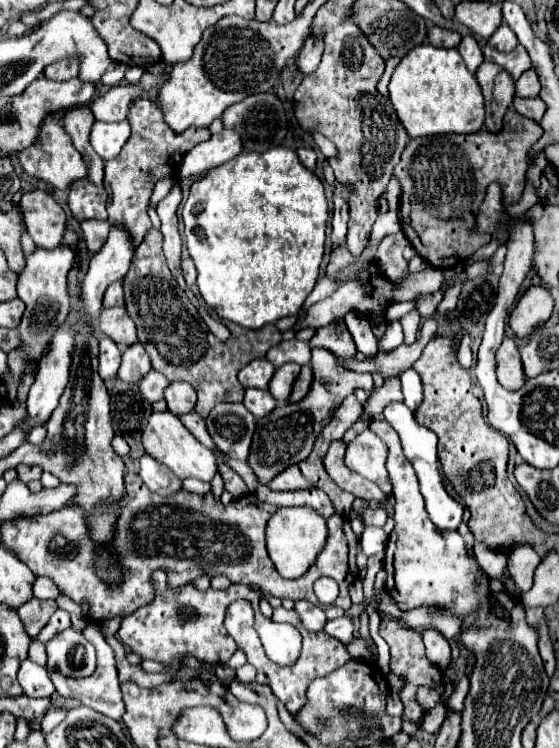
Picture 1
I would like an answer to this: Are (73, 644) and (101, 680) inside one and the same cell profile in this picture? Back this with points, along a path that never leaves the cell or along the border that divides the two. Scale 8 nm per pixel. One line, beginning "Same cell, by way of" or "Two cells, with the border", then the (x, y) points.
Two cells, with the border (47, 666), (56, 668), (65, 676), (73, 678), (84, 678), (94, 674), (96, 670), (96, 648), (93, 643), (90, 643), (85, 638), (82, 631)

